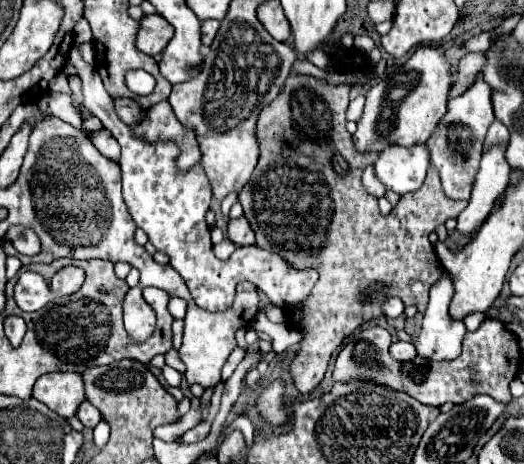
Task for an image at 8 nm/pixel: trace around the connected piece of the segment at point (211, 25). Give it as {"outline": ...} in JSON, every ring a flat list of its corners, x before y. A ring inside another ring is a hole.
{"outline":[[209,20,209,22,201,24,201,36,203,36,203,44,205,46,211,46,217,30,219,30,219,22,217,20]]}

